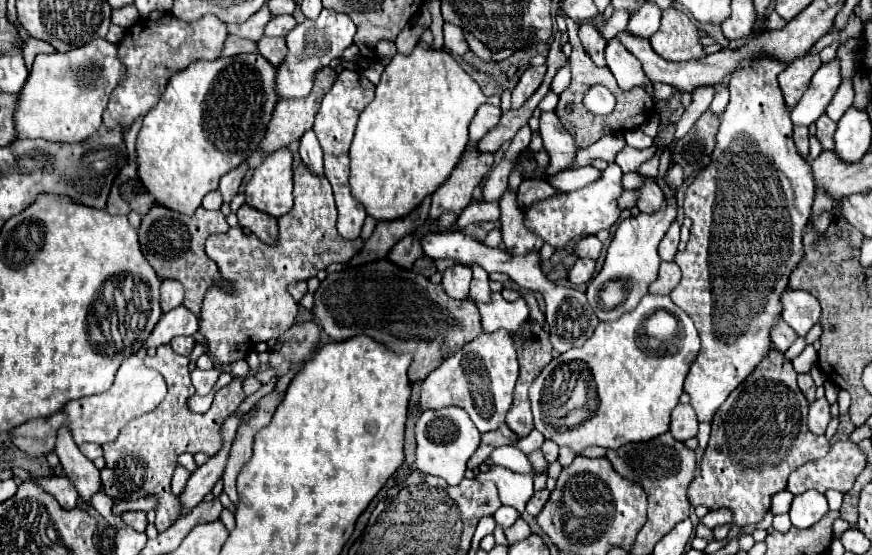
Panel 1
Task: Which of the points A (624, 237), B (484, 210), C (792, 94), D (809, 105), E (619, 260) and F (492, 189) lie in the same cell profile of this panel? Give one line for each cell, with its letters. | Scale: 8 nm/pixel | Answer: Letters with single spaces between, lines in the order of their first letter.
A E
B
C
D
F

